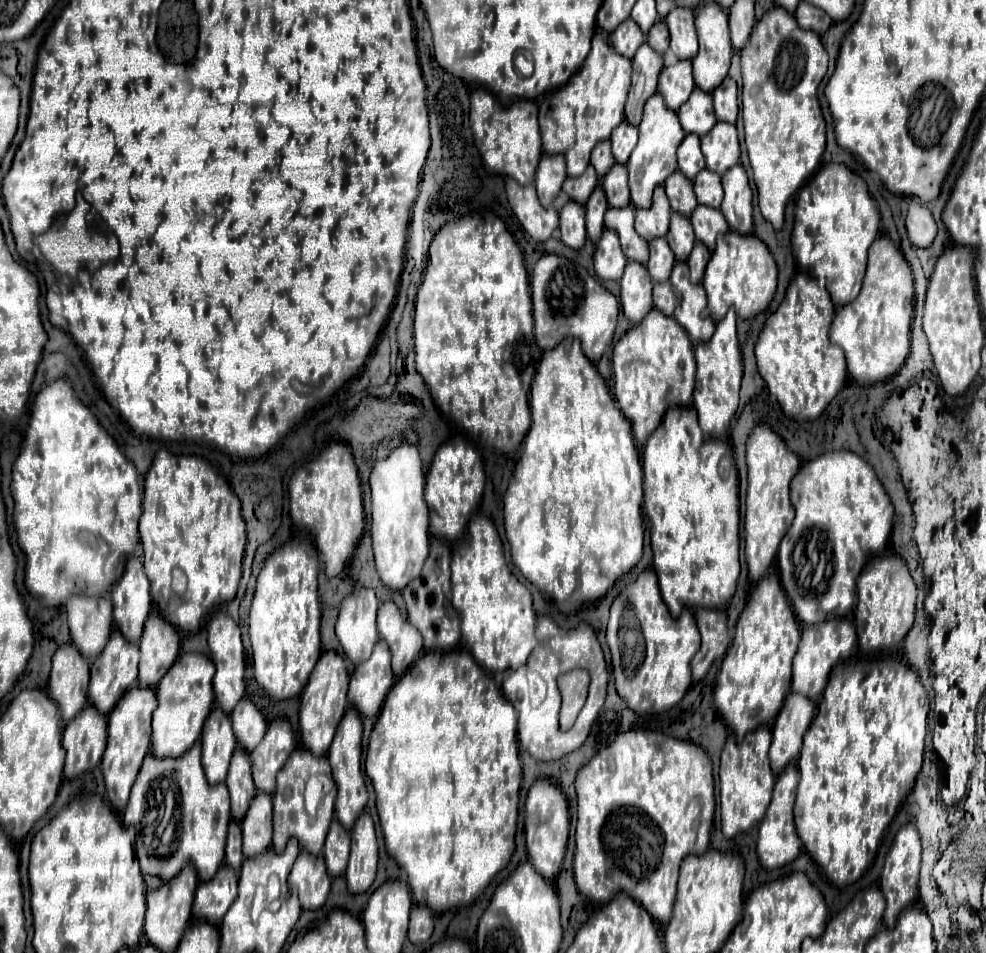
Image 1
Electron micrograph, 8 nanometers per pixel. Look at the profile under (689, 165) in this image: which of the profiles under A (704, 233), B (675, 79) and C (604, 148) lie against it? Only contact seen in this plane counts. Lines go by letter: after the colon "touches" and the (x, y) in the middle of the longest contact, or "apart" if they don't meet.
A: apart
B: apart
C: apart

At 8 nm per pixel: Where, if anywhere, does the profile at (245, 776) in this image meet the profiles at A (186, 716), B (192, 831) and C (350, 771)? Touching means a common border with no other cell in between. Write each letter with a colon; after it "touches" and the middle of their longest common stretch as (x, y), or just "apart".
A: apart
B: touches (229, 798)
C: apart

